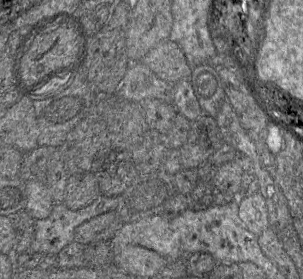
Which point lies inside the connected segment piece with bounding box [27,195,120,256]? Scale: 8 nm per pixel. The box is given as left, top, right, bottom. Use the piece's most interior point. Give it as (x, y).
(53, 233)

